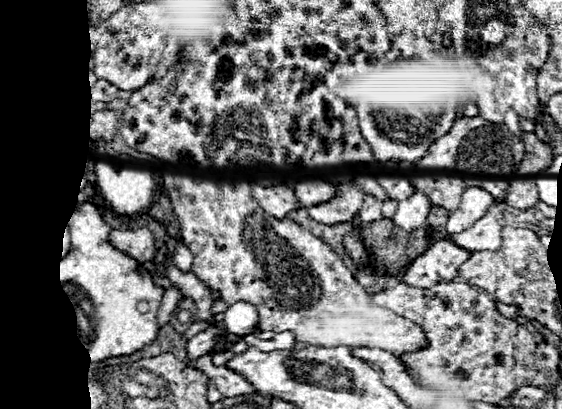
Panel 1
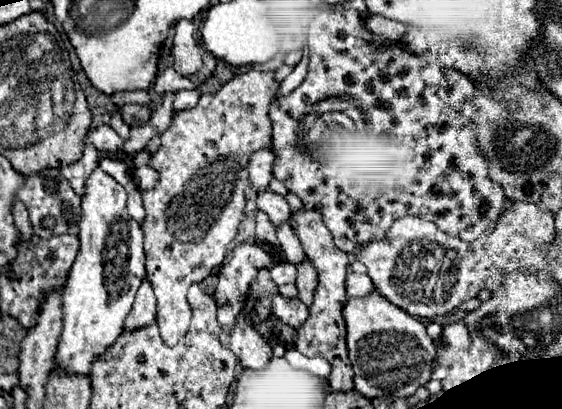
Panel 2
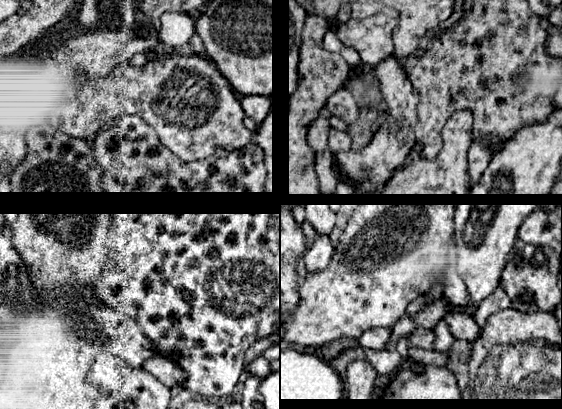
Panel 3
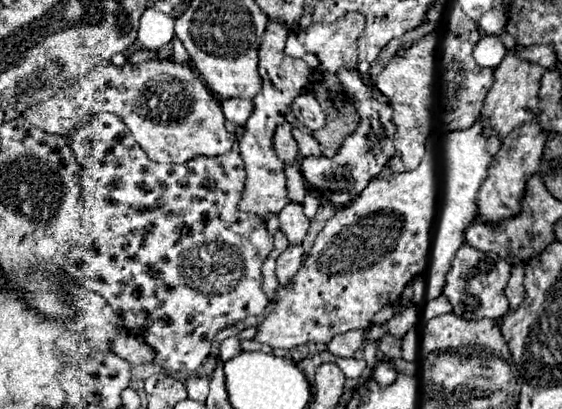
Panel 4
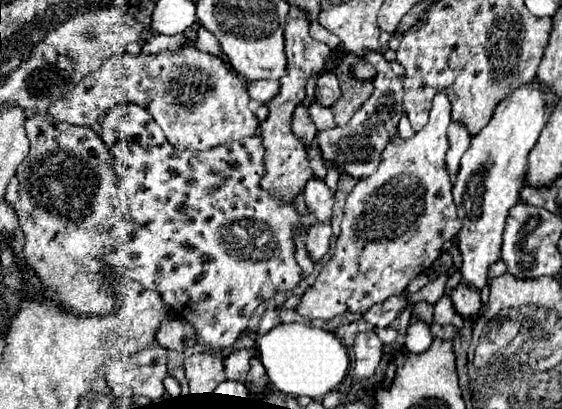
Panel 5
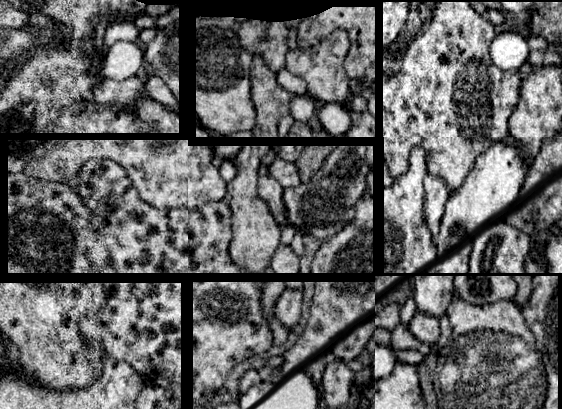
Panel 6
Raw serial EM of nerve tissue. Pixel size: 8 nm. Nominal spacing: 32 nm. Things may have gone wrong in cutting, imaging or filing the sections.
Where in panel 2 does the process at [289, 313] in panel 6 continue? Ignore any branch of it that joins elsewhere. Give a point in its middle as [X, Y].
[259, 174]

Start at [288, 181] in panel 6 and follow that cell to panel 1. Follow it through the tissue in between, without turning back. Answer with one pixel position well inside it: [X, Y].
[371, 209]

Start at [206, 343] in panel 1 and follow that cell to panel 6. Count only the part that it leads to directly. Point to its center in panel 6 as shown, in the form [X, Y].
[425, 328]

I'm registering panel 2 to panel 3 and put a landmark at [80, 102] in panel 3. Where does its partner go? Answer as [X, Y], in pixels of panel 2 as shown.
[526, 238]

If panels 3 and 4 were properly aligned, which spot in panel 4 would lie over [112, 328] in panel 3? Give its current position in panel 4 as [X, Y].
[75, 303]

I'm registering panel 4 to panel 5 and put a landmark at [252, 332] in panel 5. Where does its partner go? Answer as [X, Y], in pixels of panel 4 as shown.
[214, 357]

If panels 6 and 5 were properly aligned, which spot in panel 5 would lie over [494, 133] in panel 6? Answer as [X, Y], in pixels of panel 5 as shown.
[520, 81]

